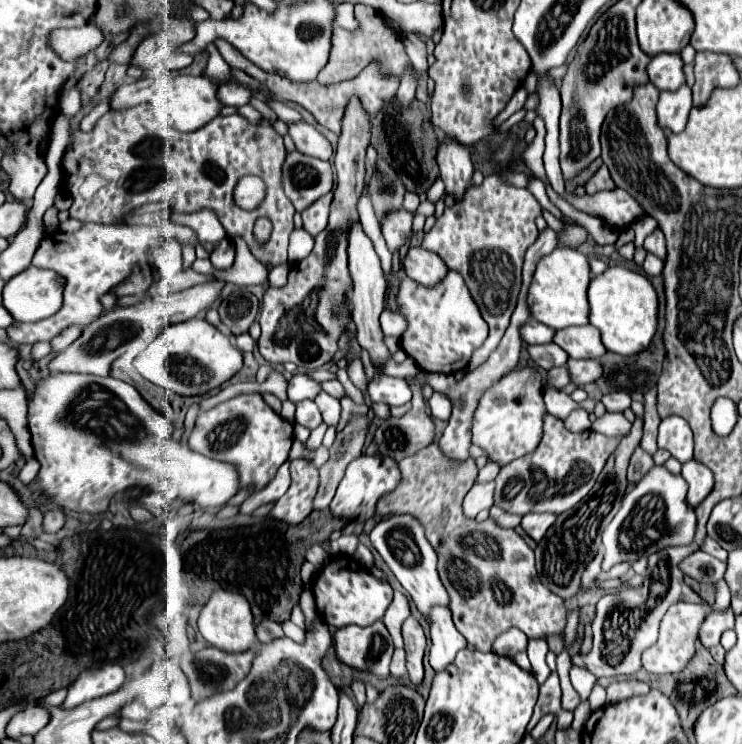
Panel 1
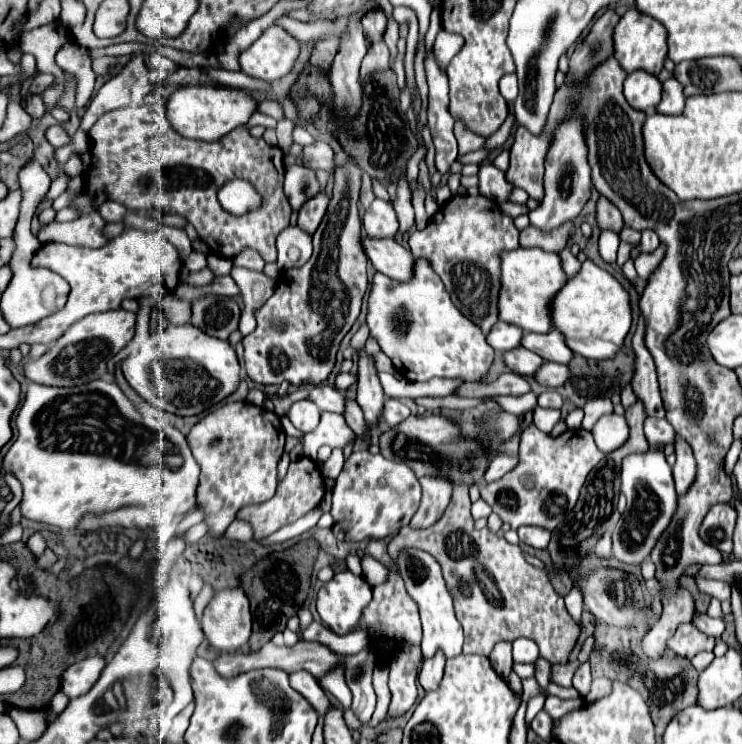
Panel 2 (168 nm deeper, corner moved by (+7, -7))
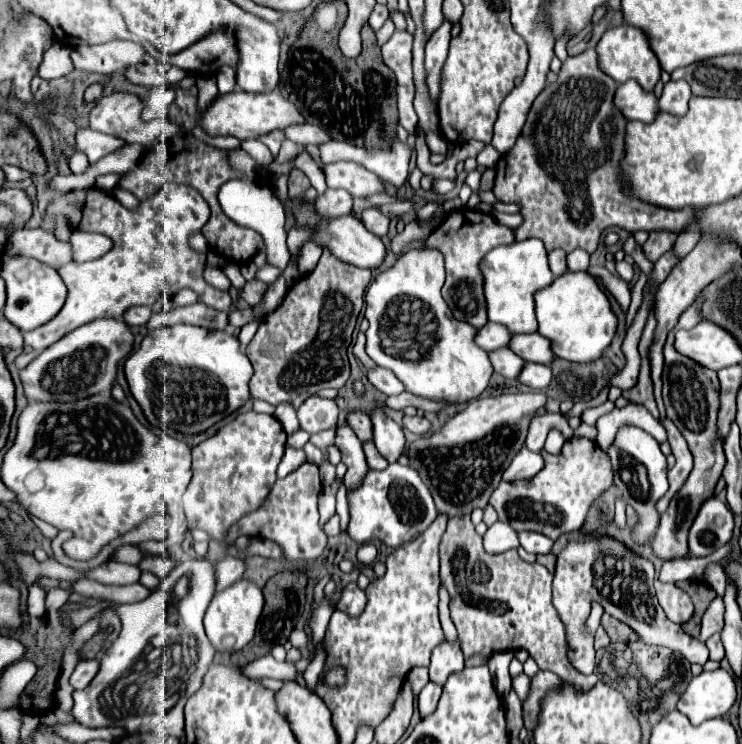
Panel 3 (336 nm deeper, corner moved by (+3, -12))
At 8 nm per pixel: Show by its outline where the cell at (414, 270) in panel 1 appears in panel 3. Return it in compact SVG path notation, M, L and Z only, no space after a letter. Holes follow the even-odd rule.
M300 198L294 206L294 212L296 212L296 224L306 224L310 226L312 230L316 230L316 236L314 240L320 244L320 246L328 246L332 250L332 254L348 264L354 264L354 266L360 266L360 268L380 268L384 258L386 258L386 246L382 244L382 240L378 236L372 236L372 232L368 232L364 228L364 224L360 224L360 218L354 218L354 216L340 216L332 222L326 222L326 220L320 220L314 212L314 206L308 206L308 204L302 204Z

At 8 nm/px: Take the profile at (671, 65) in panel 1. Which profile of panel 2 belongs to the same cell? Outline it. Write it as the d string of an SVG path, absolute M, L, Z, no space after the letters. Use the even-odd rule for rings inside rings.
M634 71L624 81L624 97L636 111L652 113L660 103L662 83L646 71Z

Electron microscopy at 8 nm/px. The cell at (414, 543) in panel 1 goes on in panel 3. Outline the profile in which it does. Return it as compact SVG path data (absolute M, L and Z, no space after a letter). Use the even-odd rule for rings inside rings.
M442 640L434 650L432 650L432 660L430 660L430 680L436 684L444 686L446 678L452 672L458 672L464 668L464 654L460 648L460 640L448 642Z

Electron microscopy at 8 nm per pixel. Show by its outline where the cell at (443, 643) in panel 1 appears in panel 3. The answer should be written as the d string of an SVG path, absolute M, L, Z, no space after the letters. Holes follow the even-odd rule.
M428 682L422 688L422 692L418 694L418 710L420 710L420 716L428 716L428 714L434 712L434 708L438 704L438 698L440 698L440 692L442 692L440 684L432 684L432 682Z

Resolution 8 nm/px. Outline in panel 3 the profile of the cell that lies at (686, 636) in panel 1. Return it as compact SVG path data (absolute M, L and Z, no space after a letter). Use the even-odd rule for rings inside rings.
M654 582L656 588L656 598L662 606L662 610L666 612L668 620L672 620L674 624L686 624L692 614L694 614L694 604L690 600L690 596L676 588L674 584L662 584L662 582Z

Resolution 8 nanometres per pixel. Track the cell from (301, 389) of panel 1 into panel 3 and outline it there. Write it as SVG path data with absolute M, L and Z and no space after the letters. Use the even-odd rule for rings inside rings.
M348 412L346 422L356 432L356 436L360 440L370 440L372 438L372 424L370 424L368 414L364 414L364 412Z

